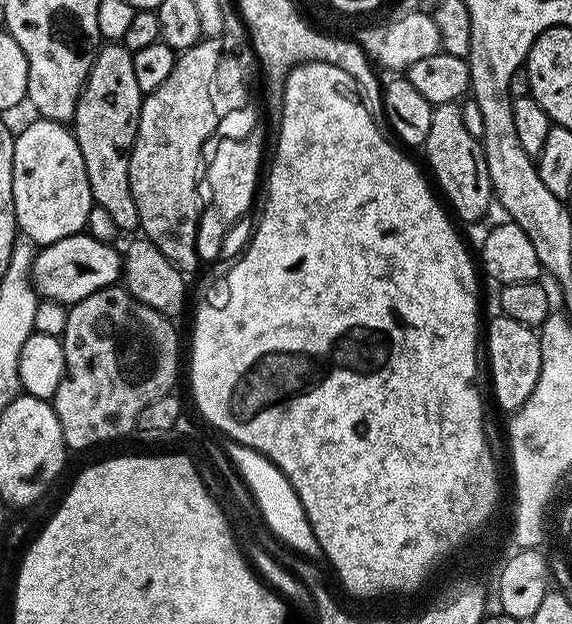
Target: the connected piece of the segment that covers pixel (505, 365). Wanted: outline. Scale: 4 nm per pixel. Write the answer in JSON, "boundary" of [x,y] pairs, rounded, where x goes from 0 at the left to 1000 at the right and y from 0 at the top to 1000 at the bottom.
{"boundary":[[[865,503],[857,521],[846,526],[846,564],[857,569],[857,615],[864,620],[864,641],[885,659],[904,660],[937,625],[937,606],[944,606],[948,569],[944,567],[946,537],[916,516]]]}

